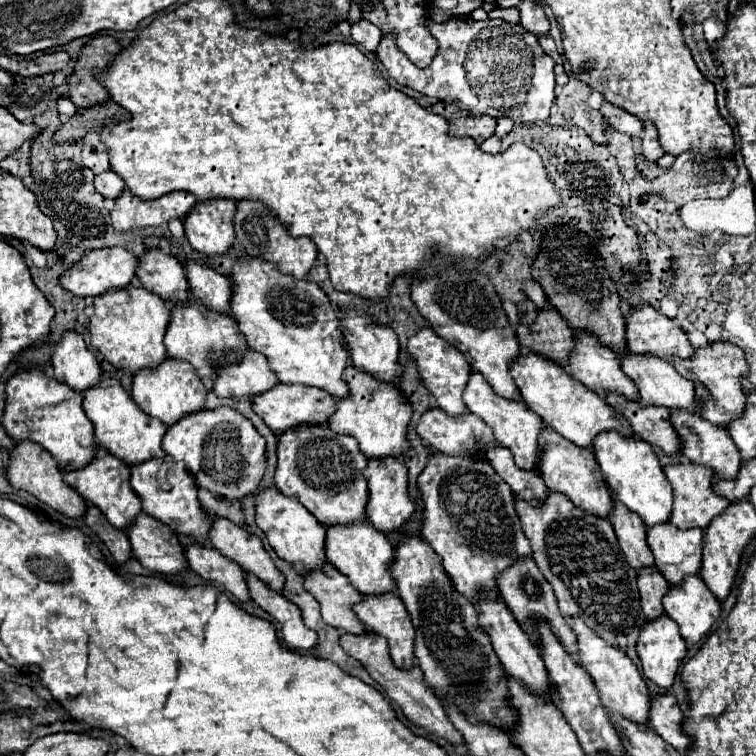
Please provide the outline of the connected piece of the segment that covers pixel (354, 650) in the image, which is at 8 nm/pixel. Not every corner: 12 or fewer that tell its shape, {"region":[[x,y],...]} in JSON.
{"region":[[341,634],[339,646],[413,724],[457,742],[419,668],[393,666],[385,638]]}

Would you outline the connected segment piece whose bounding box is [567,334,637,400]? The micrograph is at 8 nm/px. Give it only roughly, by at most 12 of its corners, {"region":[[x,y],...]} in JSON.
{"region":[[575,334],[569,374],[595,392],[637,398],[617,354]]}

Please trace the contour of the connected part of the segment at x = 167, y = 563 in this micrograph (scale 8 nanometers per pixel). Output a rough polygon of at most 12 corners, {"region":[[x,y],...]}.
{"region":[[139,512],[127,528],[133,556],[147,570],[187,568],[177,534]]}

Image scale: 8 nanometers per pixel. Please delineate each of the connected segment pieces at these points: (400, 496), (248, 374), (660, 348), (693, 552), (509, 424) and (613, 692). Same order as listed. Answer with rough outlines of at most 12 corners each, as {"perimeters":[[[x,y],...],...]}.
{"perimeters":[[[371,458],[365,506],[381,532],[415,510],[399,458]],[[249,350],[217,374],[213,392],[243,398],[279,380],[267,358]],[[653,306],[625,318],[627,350],[691,358],[681,326]],[[647,528],[655,566],[669,584],[699,574],[703,530]],[[471,370],[465,406],[493,428],[515,464],[533,470],[541,418]],[[573,618],[581,666],[603,706],[649,718],[649,690],[623,650]]]}

